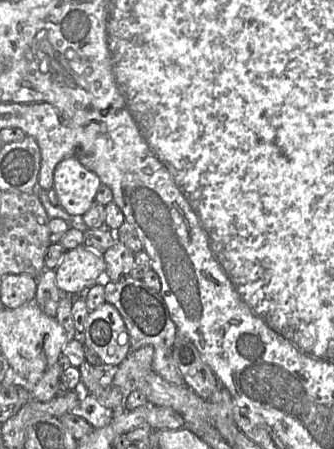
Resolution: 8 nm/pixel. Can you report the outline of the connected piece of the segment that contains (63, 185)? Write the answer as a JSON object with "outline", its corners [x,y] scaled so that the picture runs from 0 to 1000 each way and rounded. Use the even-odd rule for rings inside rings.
{"outline":[[[228,352],[189,354],[162,379],[177,459],[213,479],[249,481],[269,465],[299,412],[299,394]]]}

